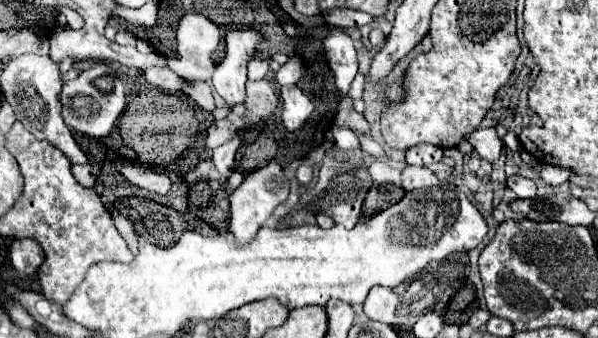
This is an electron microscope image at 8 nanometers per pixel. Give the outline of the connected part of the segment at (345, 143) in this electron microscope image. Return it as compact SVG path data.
M338 131L338 137L336 137L336 145L340 147L340 149L352 149L352 147L358 147L360 143L358 143L358 139L356 139L356 135L352 133L352 131Z

